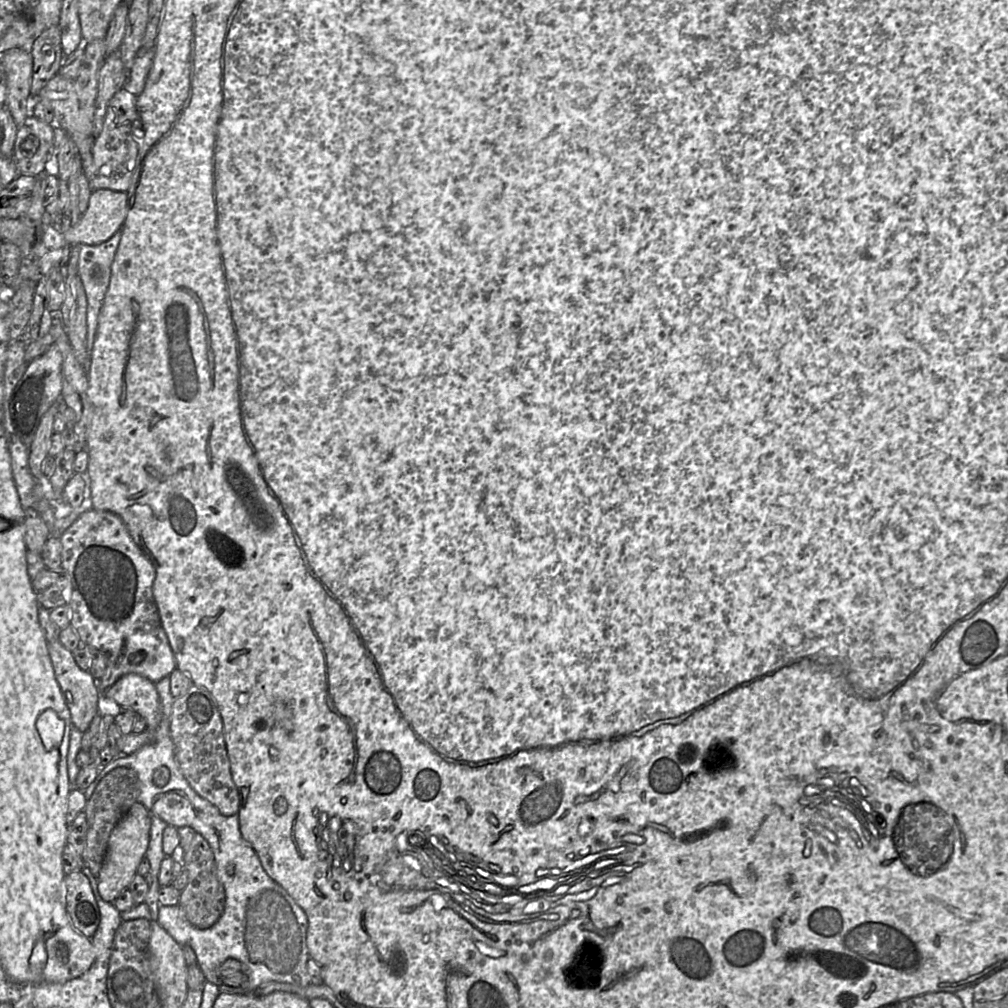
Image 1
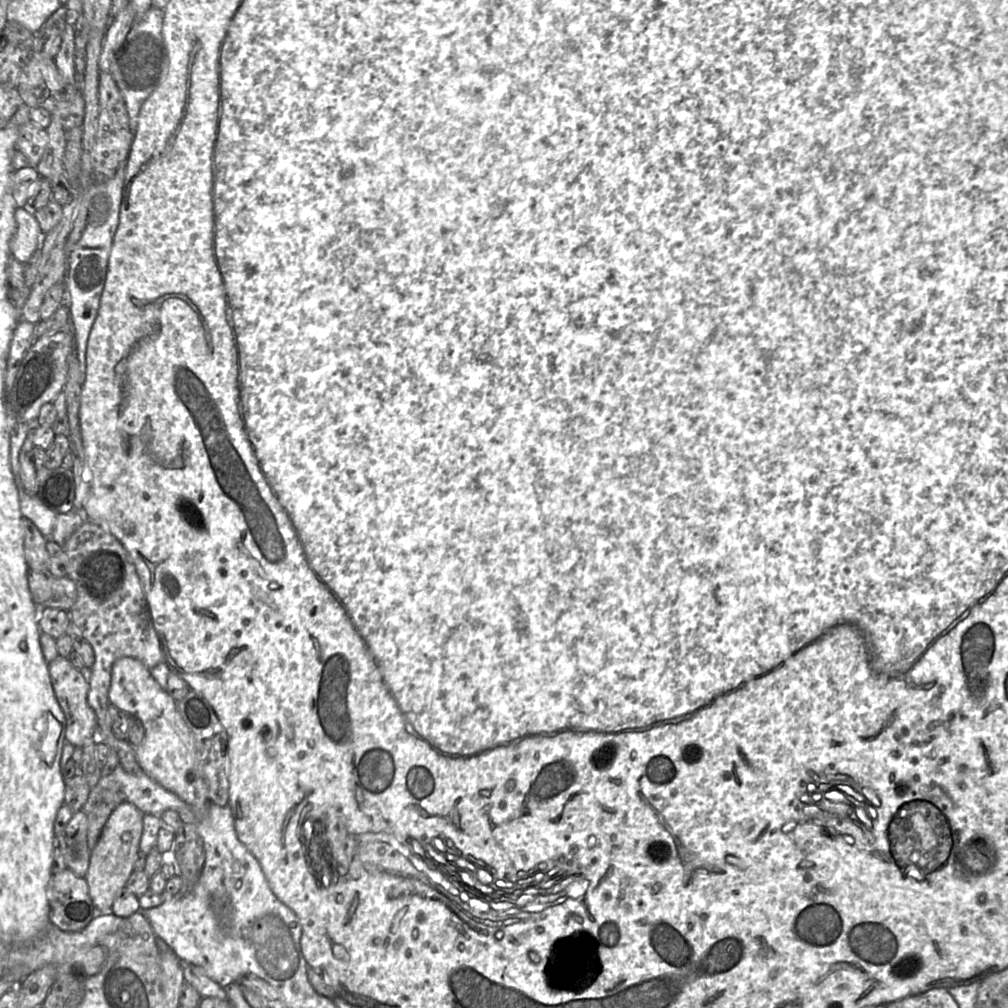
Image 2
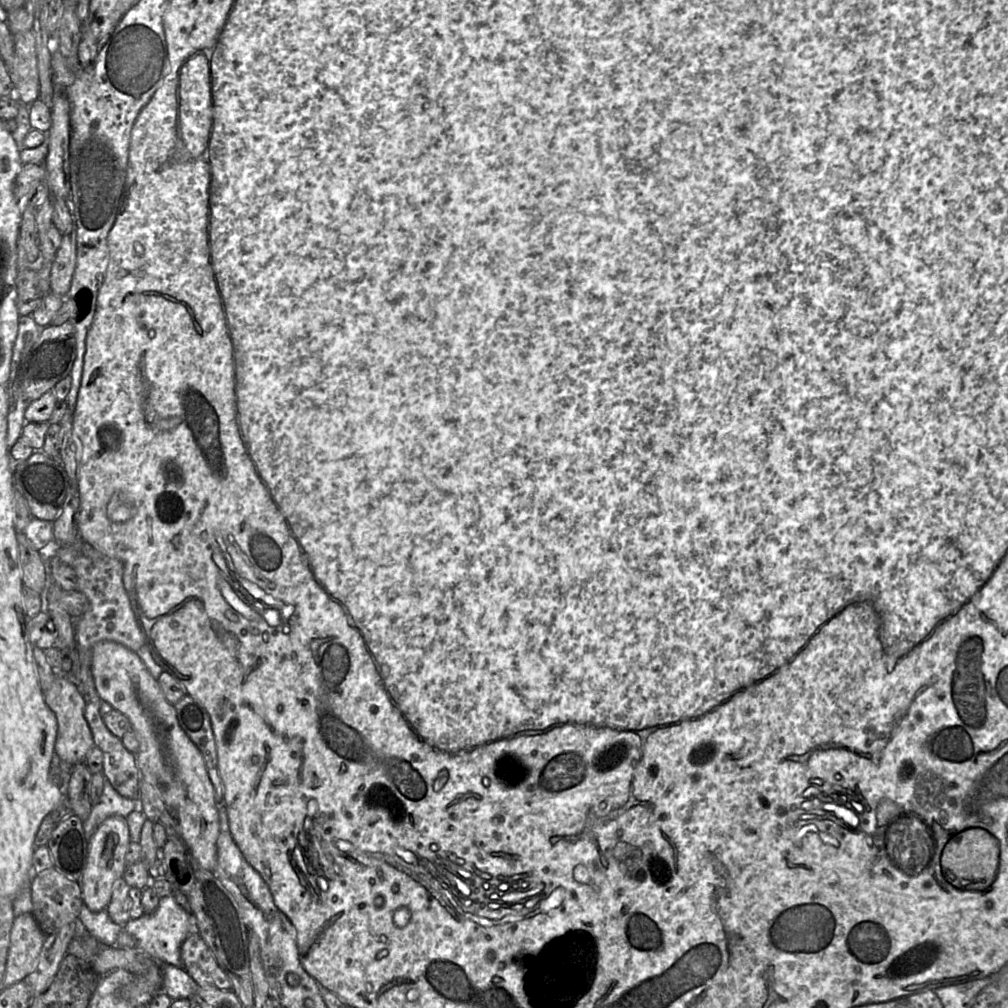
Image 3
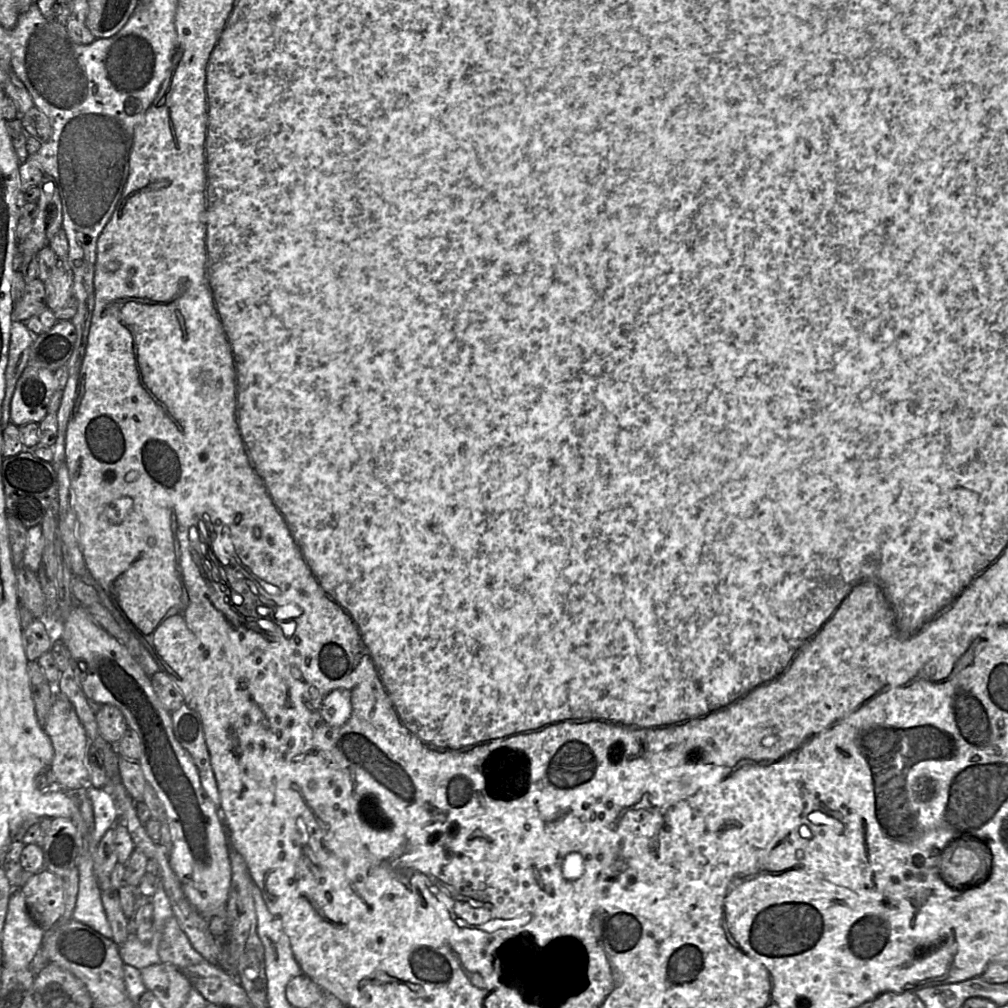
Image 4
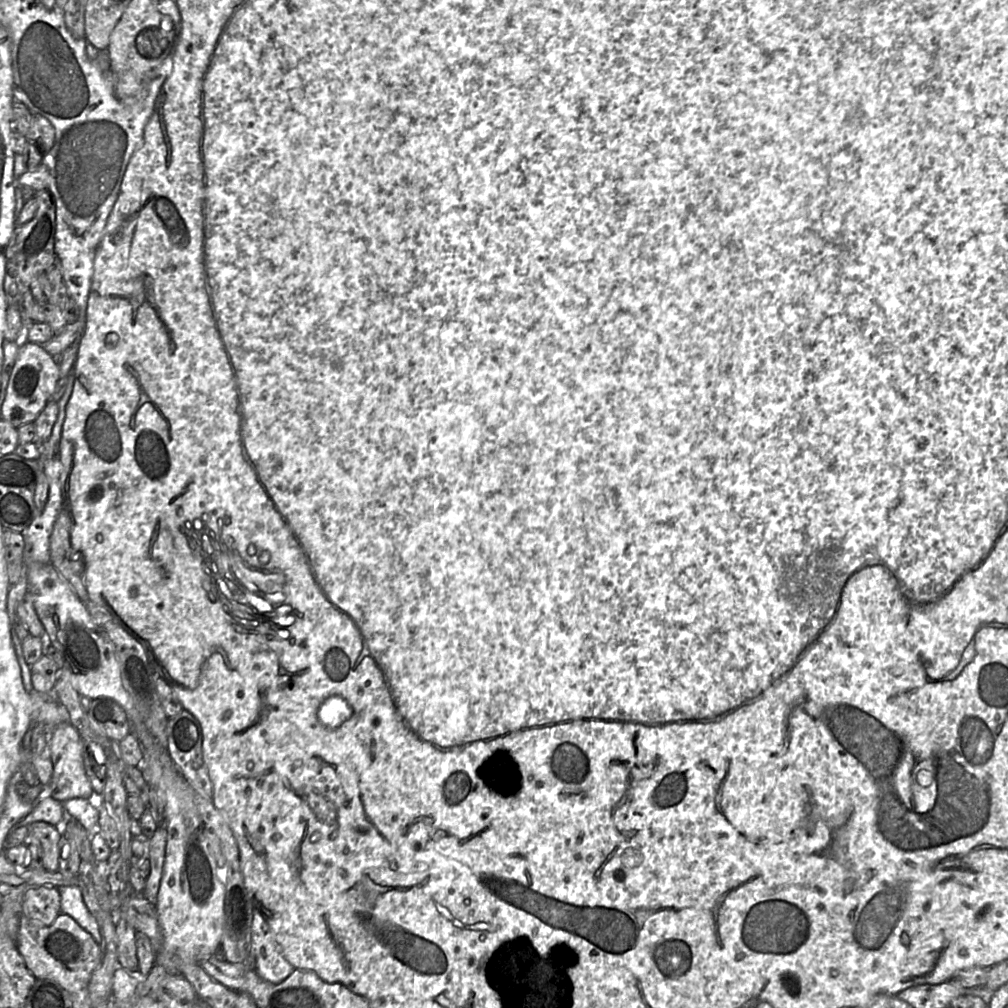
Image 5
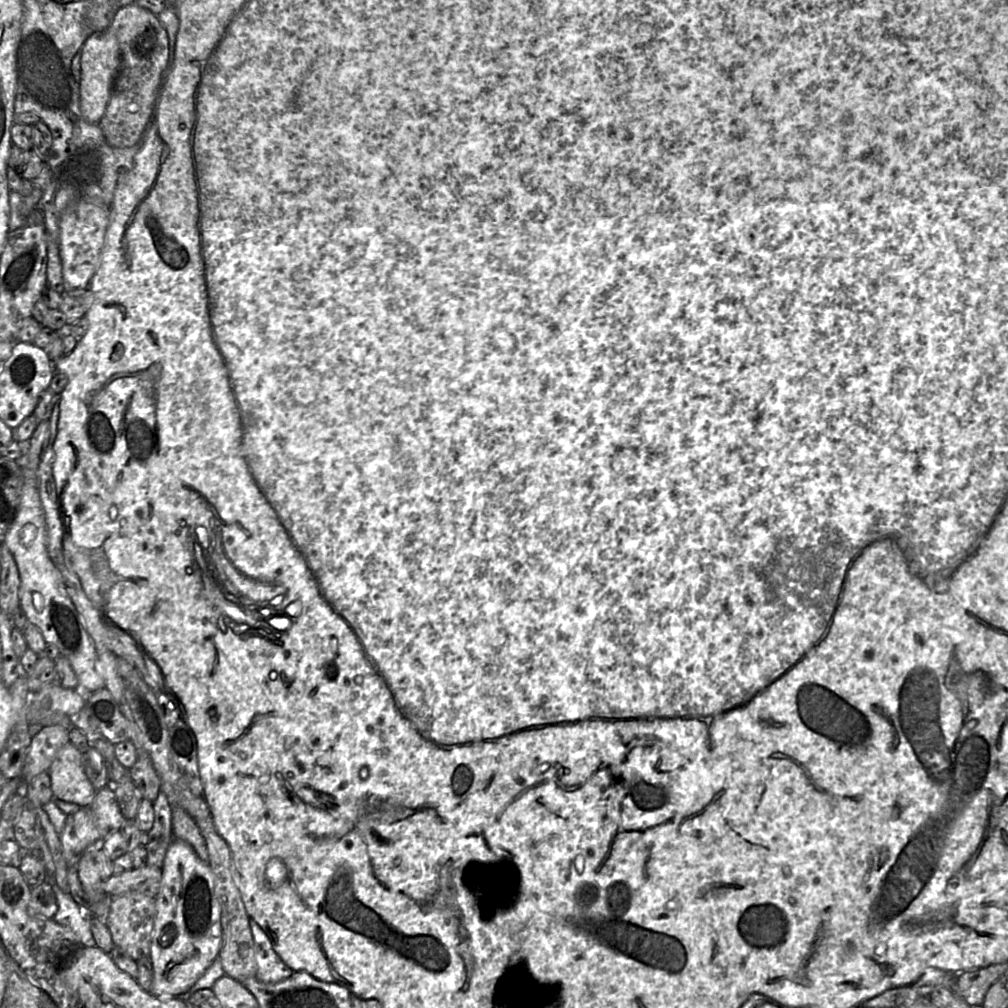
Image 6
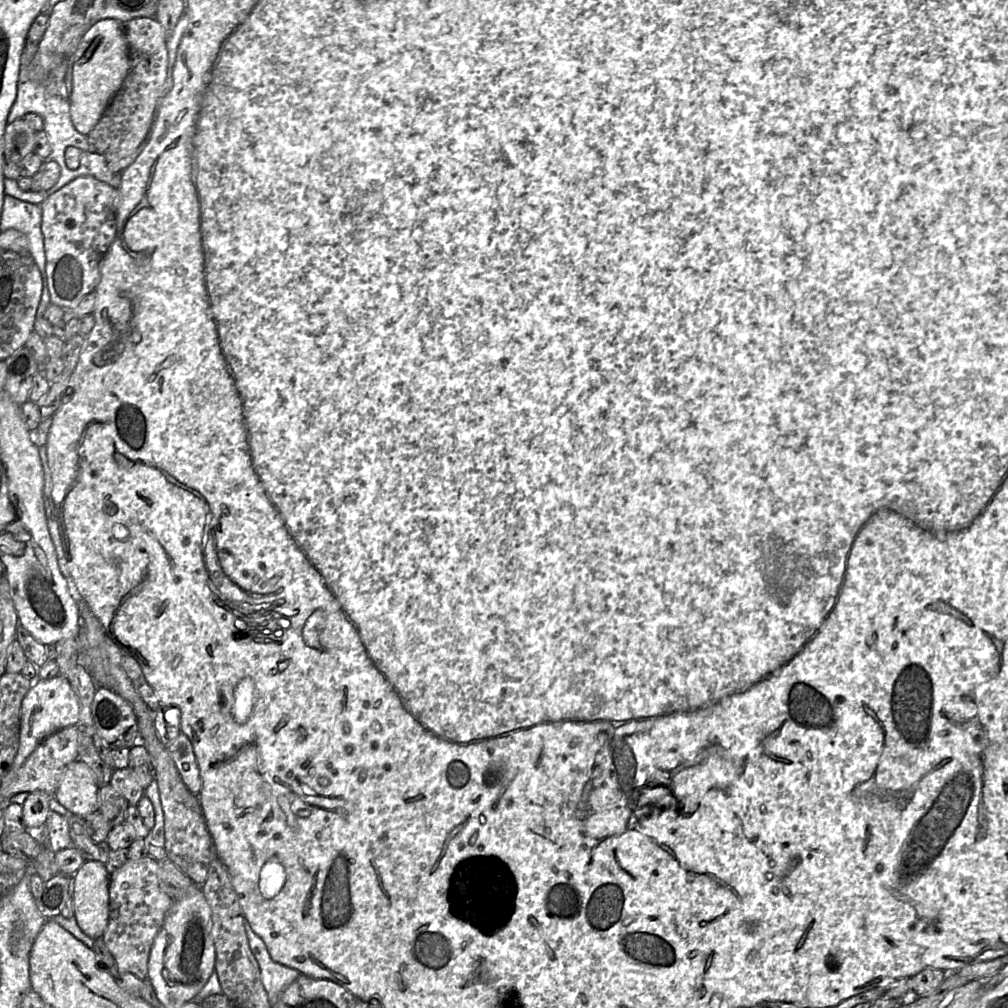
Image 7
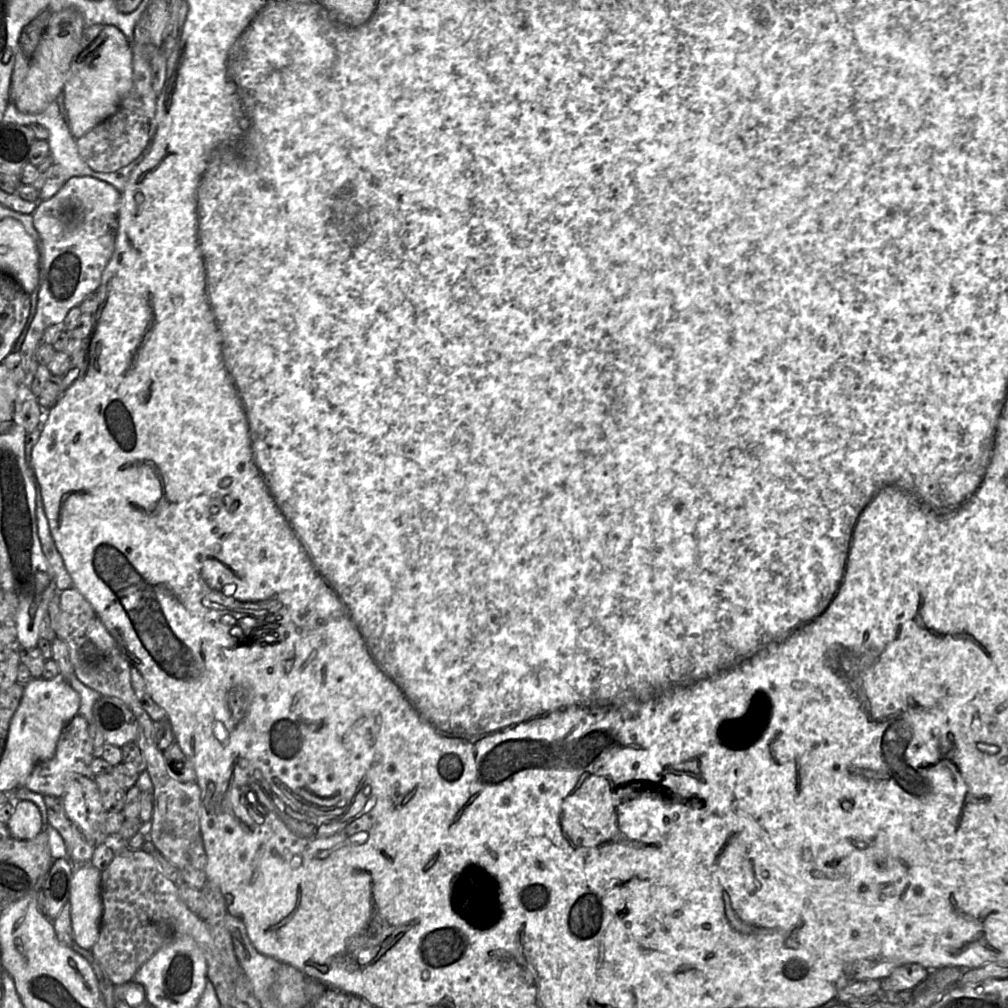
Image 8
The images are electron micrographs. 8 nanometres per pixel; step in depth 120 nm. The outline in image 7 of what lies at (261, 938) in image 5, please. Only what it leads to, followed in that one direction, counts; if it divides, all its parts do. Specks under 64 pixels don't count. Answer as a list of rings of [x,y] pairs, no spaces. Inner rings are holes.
[[[246,919],[244,927],[249,947],[259,965],[261,982],[270,1004],[273,1005],[279,995],[298,979],[301,973],[273,961],[264,941],[252,930]]]

